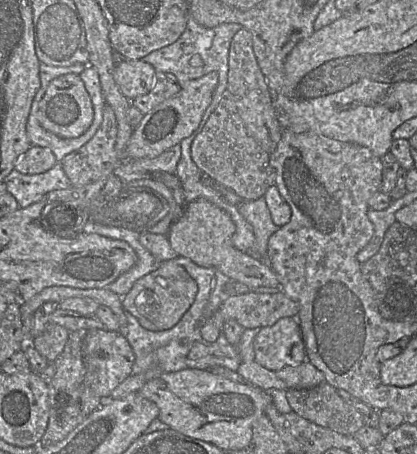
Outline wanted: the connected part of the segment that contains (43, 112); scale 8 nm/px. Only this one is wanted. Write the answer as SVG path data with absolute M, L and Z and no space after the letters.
M69 73L53 79L39 103L39 120L49 132L63 138L76 138L91 125L94 109L91 98L79 75Z

